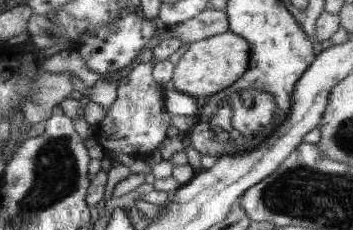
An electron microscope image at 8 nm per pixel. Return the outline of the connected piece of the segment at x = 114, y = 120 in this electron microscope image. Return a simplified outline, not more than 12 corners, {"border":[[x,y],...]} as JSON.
{"border":[[163,39],[153,61],[117,81],[97,126],[104,151],[147,160],[172,115],[152,74],[181,42]]}

